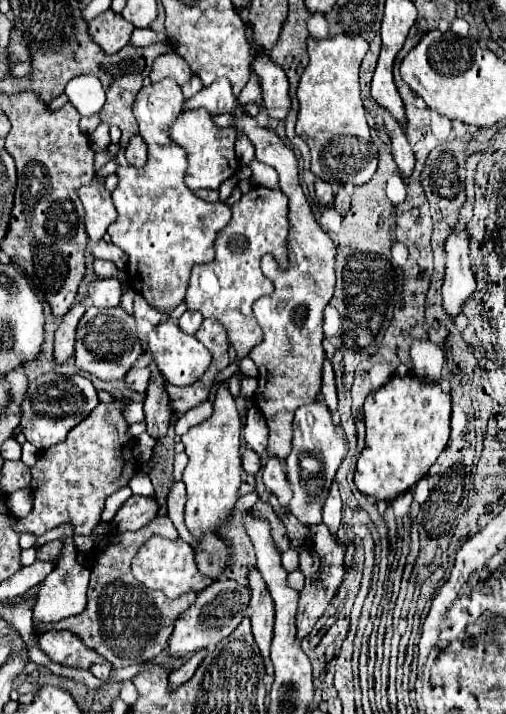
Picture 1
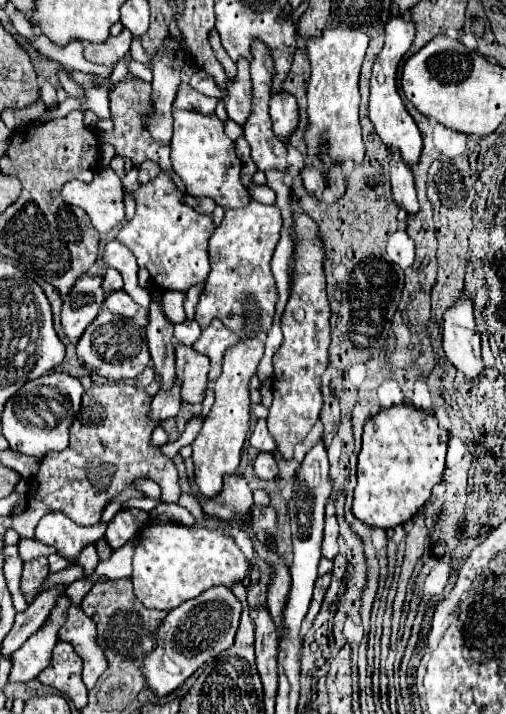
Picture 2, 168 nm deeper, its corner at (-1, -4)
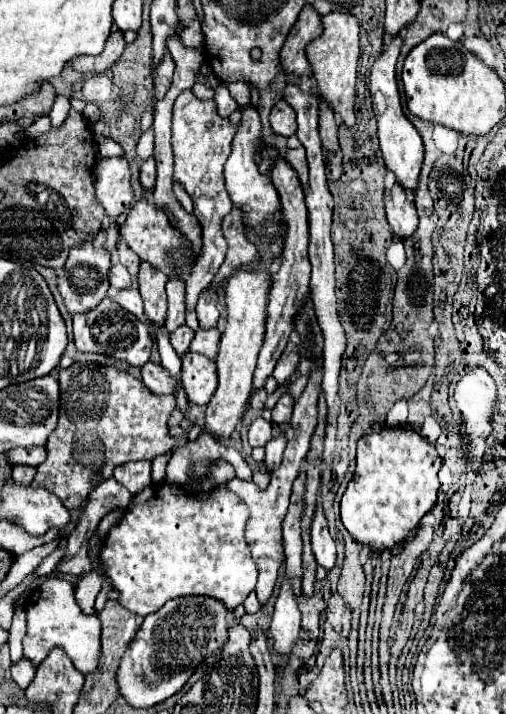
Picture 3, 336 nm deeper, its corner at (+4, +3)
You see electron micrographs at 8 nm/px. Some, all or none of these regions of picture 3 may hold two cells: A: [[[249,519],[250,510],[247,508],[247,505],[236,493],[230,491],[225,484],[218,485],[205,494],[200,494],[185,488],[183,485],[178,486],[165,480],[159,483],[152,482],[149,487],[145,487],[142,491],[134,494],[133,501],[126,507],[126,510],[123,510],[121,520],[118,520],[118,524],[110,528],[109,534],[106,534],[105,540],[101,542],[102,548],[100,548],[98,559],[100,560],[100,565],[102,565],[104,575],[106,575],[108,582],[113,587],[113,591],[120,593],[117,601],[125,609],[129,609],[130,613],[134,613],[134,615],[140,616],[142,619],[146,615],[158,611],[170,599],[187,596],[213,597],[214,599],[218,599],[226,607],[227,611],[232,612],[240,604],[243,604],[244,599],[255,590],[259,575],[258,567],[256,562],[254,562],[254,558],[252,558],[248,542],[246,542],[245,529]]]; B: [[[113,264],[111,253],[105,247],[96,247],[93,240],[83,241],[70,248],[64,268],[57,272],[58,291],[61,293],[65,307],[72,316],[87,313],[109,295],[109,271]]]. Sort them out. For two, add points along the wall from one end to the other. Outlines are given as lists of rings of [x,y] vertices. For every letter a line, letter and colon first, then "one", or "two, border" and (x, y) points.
A: one
B: one

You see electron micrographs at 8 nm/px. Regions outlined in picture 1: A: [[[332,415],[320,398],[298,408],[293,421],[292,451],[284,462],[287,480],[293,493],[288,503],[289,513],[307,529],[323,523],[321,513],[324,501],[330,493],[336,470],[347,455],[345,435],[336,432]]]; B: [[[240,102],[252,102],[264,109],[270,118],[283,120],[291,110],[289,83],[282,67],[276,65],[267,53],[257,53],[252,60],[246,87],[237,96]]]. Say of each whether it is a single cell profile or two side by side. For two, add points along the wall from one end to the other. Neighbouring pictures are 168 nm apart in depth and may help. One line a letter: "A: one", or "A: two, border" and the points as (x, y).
A: one
B: two, border (252, 66), (258, 75), (263, 108)

